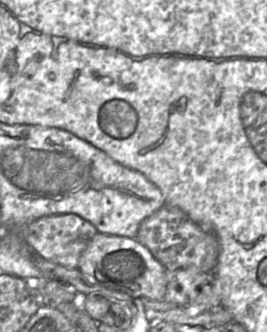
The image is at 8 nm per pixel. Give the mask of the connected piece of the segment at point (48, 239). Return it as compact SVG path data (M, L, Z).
M68 213L40 217L22 227L20 232L34 251L35 256L41 256L48 261L68 268L78 268L81 254L87 248L91 239L98 233L98 230L82 217Z

